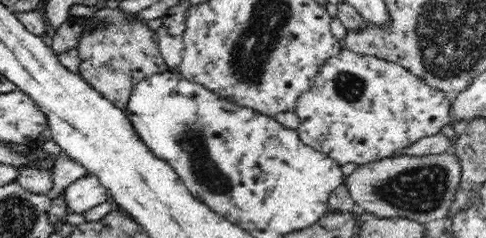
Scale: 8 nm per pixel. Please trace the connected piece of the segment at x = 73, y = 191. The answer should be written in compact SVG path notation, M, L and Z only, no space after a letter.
M92 174L74 181L64 191L68 213L84 213L100 203L108 201L108 194L100 180Z

